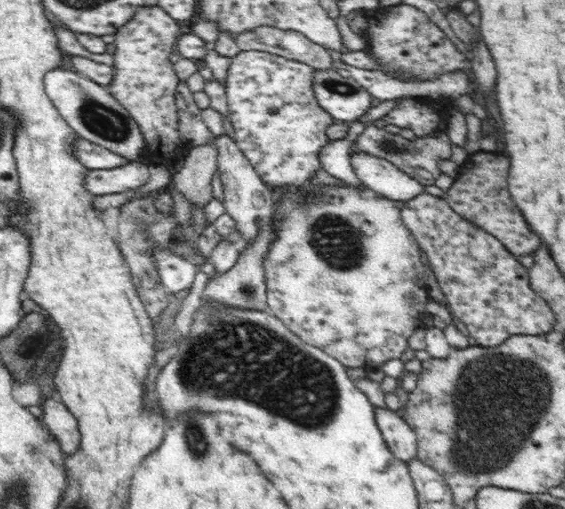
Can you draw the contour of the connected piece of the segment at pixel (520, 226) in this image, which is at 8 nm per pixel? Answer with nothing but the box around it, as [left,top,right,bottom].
[443,151,543,258]

